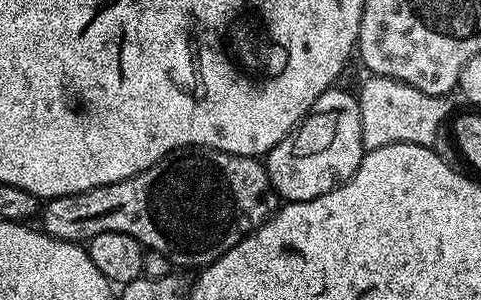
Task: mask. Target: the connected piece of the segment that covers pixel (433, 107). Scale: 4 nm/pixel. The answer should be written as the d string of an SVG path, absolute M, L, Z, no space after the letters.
M368 75L366 79L359 92L357 91L364 149L370 150L390 144L420 144L426 148L432 147L438 128L446 125L452 115L450 99L447 96L430 96L393 78Z

